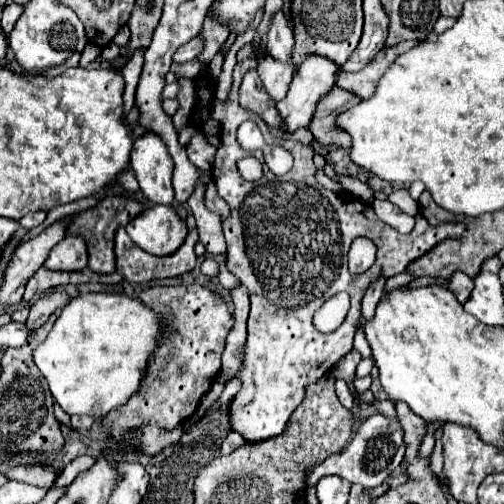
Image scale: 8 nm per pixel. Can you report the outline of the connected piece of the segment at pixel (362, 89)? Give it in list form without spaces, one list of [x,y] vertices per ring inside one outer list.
[[[404,41],[402,45],[396,45],[396,47],[390,47],[390,49],[382,49],[374,61],[370,61],[370,65],[366,65],[362,71],[358,73],[346,73],[342,71],[340,73],[340,79],[336,81],[336,85],[340,85],[342,89],[348,89],[364,99],[368,97],[374,97],[374,91],[376,91],[376,85],[380,81],[380,77],[390,69],[390,65],[402,55],[406,53],[408,49],[420,45],[420,41]]]

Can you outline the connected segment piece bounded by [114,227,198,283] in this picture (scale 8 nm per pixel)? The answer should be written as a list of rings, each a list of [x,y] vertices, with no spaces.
[[[118,227],[116,239],[114,239],[114,253],[116,253],[116,271],[124,275],[128,281],[144,283],[152,279],[166,279],[176,277],[186,271],[192,271],[197,262],[194,247],[198,241],[196,229],[188,233],[186,241],[178,251],[166,257],[154,257],[138,245],[132,243],[124,227]]]

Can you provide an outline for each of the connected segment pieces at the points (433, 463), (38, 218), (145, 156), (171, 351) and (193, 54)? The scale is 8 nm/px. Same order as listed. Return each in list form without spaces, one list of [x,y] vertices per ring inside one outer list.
[[[436,429],[434,437],[436,437],[436,445],[434,445],[434,451],[432,451],[432,455],[430,455],[430,469],[432,469],[432,473],[436,473],[436,475],[446,483],[446,477],[442,477],[442,443],[440,443],[442,431]]]
[[[34,213],[34,215],[26,215],[20,219],[20,227],[22,229],[34,229],[36,225],[40,225],[46,219],[46,213]]]
[[[146,133],[134,141],[130,153],[130,167],[136,173],[140,191],[148,203],[172,205],[174,187],[172,187],[172,157],[156,133]]]
[[[202,285],[150,287],[140,293],[140,299],[154,311],[162,313],[168,325],[154,357],[150,357],[150,365],[138,393],[134,393],[126,405],[110,411],[102,419],[108,435],[118,441],[126,429],[144,425],[144,421],[158,421],[158,425],[166,425],[166,429],[170,429],[174,425],[182,425],[194,415],[198,399],[220,375],[226,335],[234,323],[222,297]]]
[[[194,37],[186,45],[182,45],[182,49],[178,49],[178,53],[174,55],[174,61],[192,61],[202,53],[202,49],[204,49],[204,39]]]

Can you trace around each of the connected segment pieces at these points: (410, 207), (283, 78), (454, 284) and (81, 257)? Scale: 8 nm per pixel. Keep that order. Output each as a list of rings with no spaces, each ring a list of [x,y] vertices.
[[[400,189],[400,191],[390,193],[388,201],[392,201],[394,205],[398,205],[406,215],[416,215],[416,213],[418,213],[416,203],[410,199],[410,195],[408,195],[408,191],[406,191],[406,189]]]
[[[265,53],[259,57],[256,71],[270,97],[274,101],[282,101],[290,89],[294,69],[282,65],[280,61]]]
[[[452,273],[446,287],[456,295],[460,303],[466,303],[466,297],[470,297],[470,289],[474,287],[474,281],[464,273]]]
[[[64,237],[48,255],[44,269],[50,271],[80,271],[88,263],[86,245],[80,237]]]

